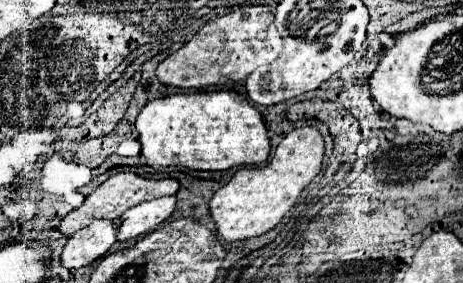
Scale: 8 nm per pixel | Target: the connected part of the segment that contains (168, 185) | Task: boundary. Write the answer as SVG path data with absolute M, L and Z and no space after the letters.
M117 173L117 175L111 175L103 185L99 185L87 199L81 207L73 209L59 225L59 231L67 237L71 237L75 231L87 227L91 221L95 219L119 219L127 209L143 203L143 201L149 201L149 199L157 199L157 197L163 197L163 195L175 195L179 189L179 183L175 179L161 179L161 181L155 181L155 179L145 179L145 177L139 177L135 173Z

